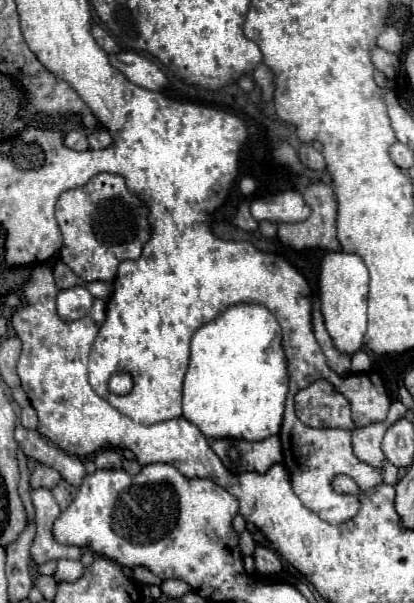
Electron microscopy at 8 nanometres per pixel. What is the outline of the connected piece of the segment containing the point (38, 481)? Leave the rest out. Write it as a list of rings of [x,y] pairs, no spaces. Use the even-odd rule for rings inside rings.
[[[37,464],[31,474],[31,488],[55,488],[61,482],[61,474],[49,466]]]

